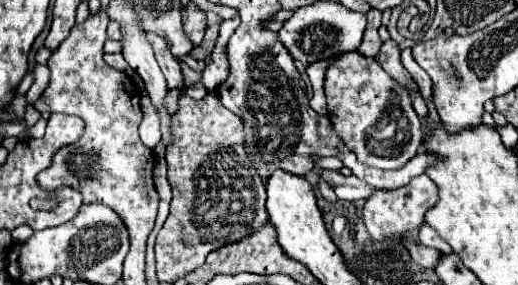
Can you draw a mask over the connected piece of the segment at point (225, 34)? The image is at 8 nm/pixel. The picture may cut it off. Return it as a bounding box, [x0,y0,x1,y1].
[202,18,240,90]

